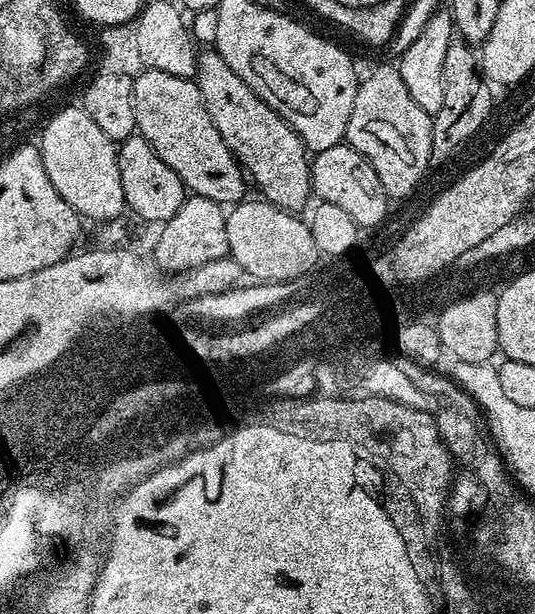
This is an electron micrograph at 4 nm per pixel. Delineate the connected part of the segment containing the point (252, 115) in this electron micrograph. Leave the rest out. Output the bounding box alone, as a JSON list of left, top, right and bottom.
[193,47,313,214]

